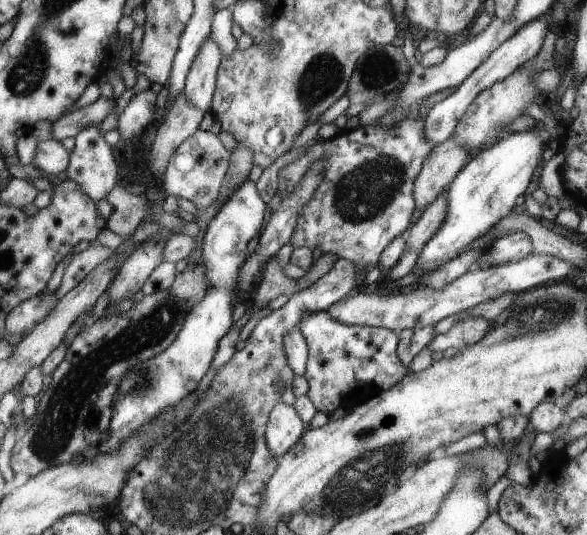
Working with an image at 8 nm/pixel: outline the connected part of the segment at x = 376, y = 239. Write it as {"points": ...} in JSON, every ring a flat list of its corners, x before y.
{"points":[[409,115,396,129,378,129,376,125,359,126,356,129,340,130,329,139,318,139,312,143,304,155,290,161,278,171,278,193,282,198,288,197,290,191,303,180,311,164,324,157,324,173,322,181,310,195,306,205,298,211,296,227,292,231,290,243,292,247,308,247,313,250,320,246,322,253,336,253,338,258,348,259,358,271,368,269,370,265,379,265,380,252,396,237,403,234,411,225,412,213,415,211,415,199,412,189,424,161,431,154,431,143,424,138,424,118,415,119]]}

